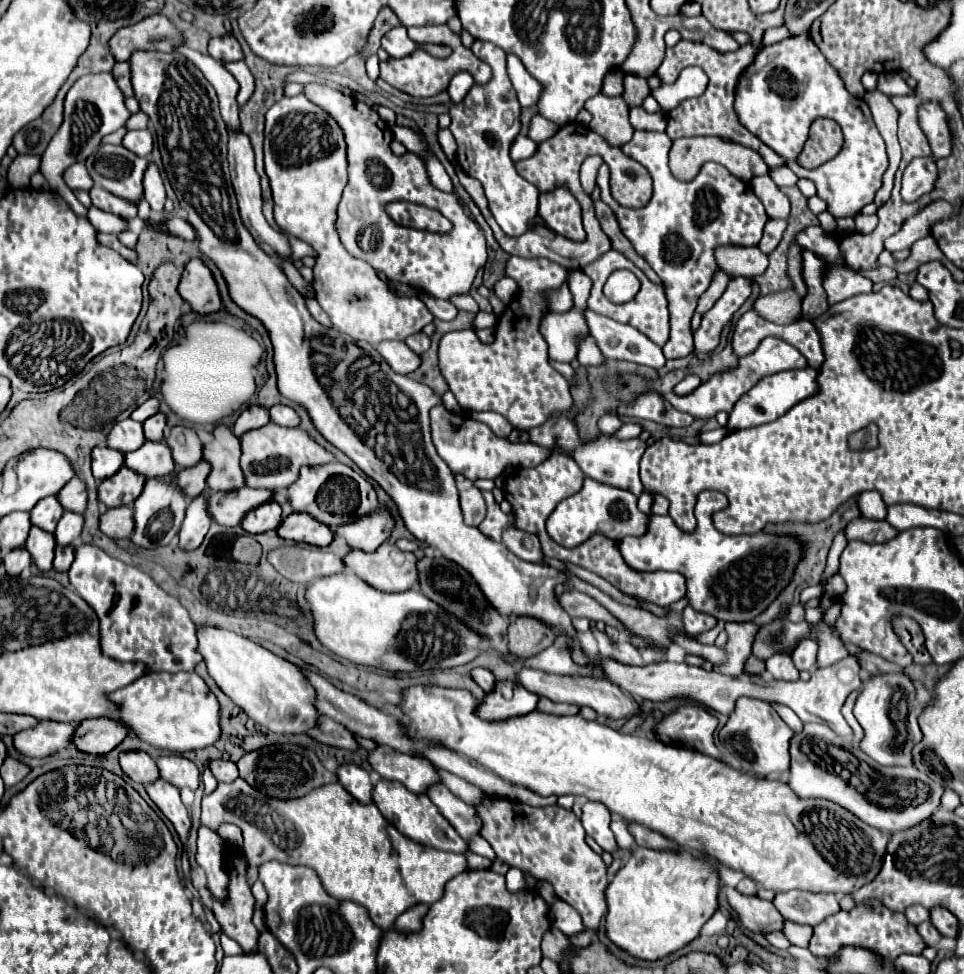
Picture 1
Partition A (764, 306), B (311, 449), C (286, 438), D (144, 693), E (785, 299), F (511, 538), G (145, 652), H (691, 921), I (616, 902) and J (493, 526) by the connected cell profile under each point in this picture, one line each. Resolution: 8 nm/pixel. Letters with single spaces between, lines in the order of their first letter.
A E
B C
D
F
G
H I
J

